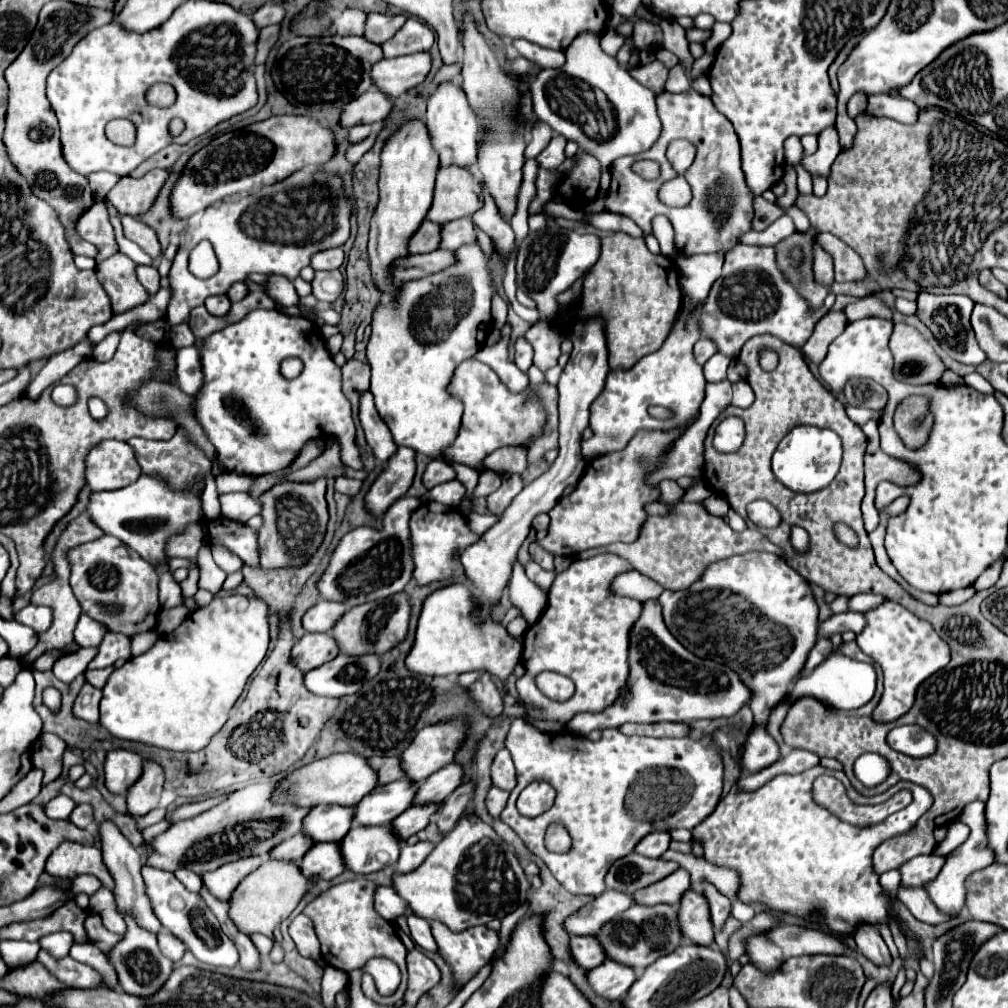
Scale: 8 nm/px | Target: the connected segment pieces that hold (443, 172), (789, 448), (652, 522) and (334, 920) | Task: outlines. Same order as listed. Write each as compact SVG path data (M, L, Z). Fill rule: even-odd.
M440 168L436 176L434 202L428 218L446 224L456 218L472 216L484 204L484 182L464 168Z
M796 426L778 444L774 458L772 458L772 470L784 486L788 486L794 492L808 494L808 492L826 488L834 480L834 476L838 474L841 460L842 440L836 432L816 428L816 426Z
M680 502L680 506L674 506L674 512L670 516L650 516L636 542L632 542L632 544L608 544L604 548L592 548L592 550L580 552L578 556L590 558L590 556L596 556L602 552L620 554L622 558L628 558L628 562L632 562L632 566L638 572L656 580L662 588L686 590L702 576L702 572L712 562L728 558L732 554L746 554L752 550L772 552L776 556L782 556L782 548L774 546L758 530L734 532L722 518L708 514L700 504Z
M364 878L342 882L342 884L332 886L326 892L322 892L316 900L312 900L304 908L304 914L310 916L316 926L316 934L322 944L322 958L326 960L326 964L350 972L362 968L370 958L376 958L376 956L394 960L402 970L402 982L394 994L381 996L376 991L373 978L367 973L362 976L361 987L363 993L375 1002L395 1005L402 1001L407 988L406 955L408 950L402 944L402 940L396 936L392 924L388 920L380 918L380 914L374 910L374 892L376 892L376 884L370 880L364 880Z

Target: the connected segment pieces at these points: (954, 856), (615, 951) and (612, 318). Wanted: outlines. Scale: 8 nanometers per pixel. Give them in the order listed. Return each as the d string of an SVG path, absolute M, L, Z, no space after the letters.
M972 802L972 804L968 804L962 810L960 820L970 826L968 840L962 846L958 846L952 854L948 854L946 864L944 864L944 870L938 874L936 884L926 886L926 892L930 892L930 898L936 902L936 906L940 906L942 910L946 910L948 914L956 914L956 910L962 910L964 908L964 902L966 902L966 878L972 872L982 870L982 868L986 868L986 866L990 866L990 864L996 862L996 854L992 852L992 848L988 848L984 802Z
M634 904L624 914L616 916L612 922L602 926L602 930L596 936L608 950L610 960L628 962L628 966L636 966L636 970L644 970L652 962L656 962L656 958L674 952L684 940L682 930L678 926L678 908L670 904L658 906Z
M616 232L601 243L598 262L584 280L582 302L576 308L576 316L602 314L606 318L610 368L628 370L642 356L656 352L664 344L682 308L680 274L670 258L652 254L646 248L644 238L632 238L624 232Z

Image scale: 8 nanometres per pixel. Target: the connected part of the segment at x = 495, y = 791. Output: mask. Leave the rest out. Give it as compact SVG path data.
M492 786L490 792L488 792L488 798L486 798L488 812L490 812L492 816L500 816L500 812L504 810L504 806L506 806L506 802L508 802L508 796L510 796L510 792Z

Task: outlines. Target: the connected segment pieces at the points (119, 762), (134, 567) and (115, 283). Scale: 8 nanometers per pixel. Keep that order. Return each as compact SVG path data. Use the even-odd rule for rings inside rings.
M110 750L104 760L106 772L106 788L112 794L126 794L132 784L136 784L142 776L144 760L136 752L130 750Z
M102 536L94 542L70 550L72 576L70 588L82 606L82 612L104 624L108 630L134 636L156 626L158 614L158 574L146 564L136 552L132 552L124 542L114 536ZM108 606L120 606L118 612L110 614Z
M118 252L96 266L100 282L106 286L110 296L112 314L120 314L149 299L146 288L136 278L136 262L126 254Z

